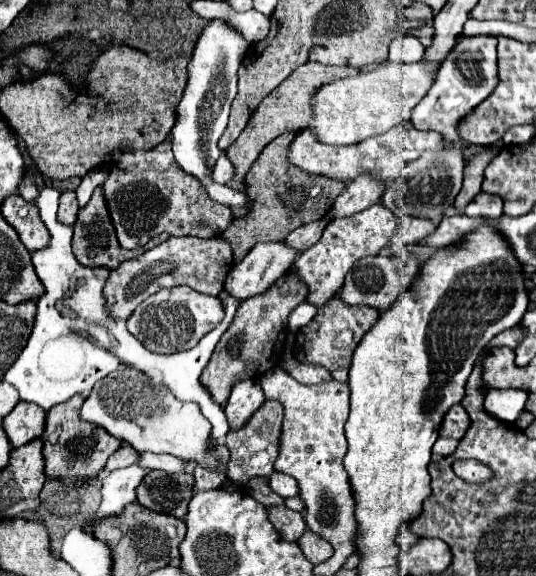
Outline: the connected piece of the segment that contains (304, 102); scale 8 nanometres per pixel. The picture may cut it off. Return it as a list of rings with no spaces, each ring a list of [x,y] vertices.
[[[308,62],[300,68],[294,70],[294,74],[290,74],[288,80],[284,80],[278,88],[274,88],[256,108],[256,112],[252,114],[248,126],[242,130],[242,134],[238,136],[238,140],[226,150],[226,156],[230,158],[230,162],[234,164],[234,178],[232,182],[228,182],[230,188],[244,192],[244,176],[250,170],[250,166],[254,164],[254,160],[260,156],[260,152],[264,150],[266,144],[270,144],[274,138],[278,138],[284,132],[298,132],[302,128],[306,128],[306,124],[310,122],[310,114],[312,114],[312,96],[318,90],[318,86],[324,86],[328,82],[340,80],[340,78],[348,78],[354,74],[360,74],[364,70],[346,70],[346,68],[336,68],[336,66],[324,66],[318,62]]]

